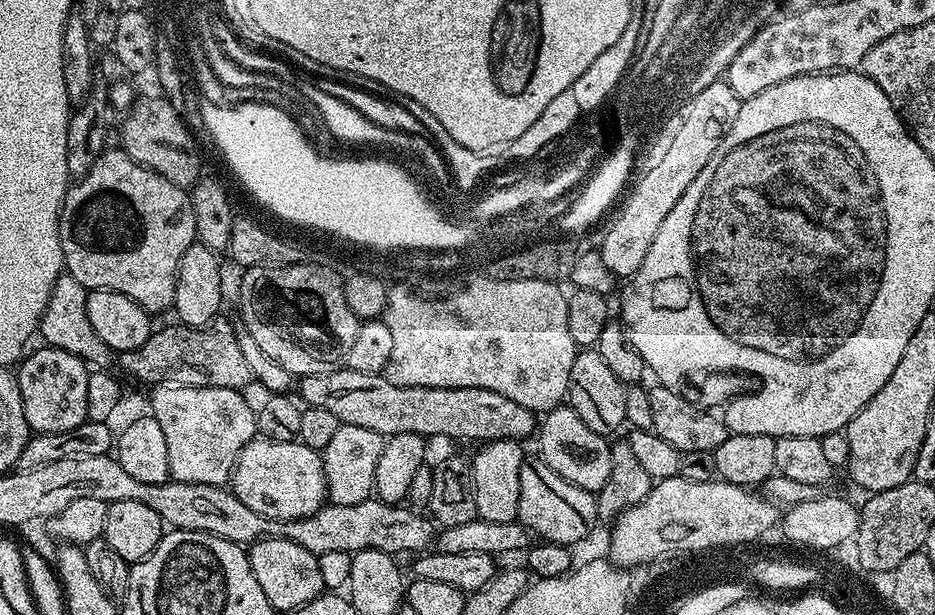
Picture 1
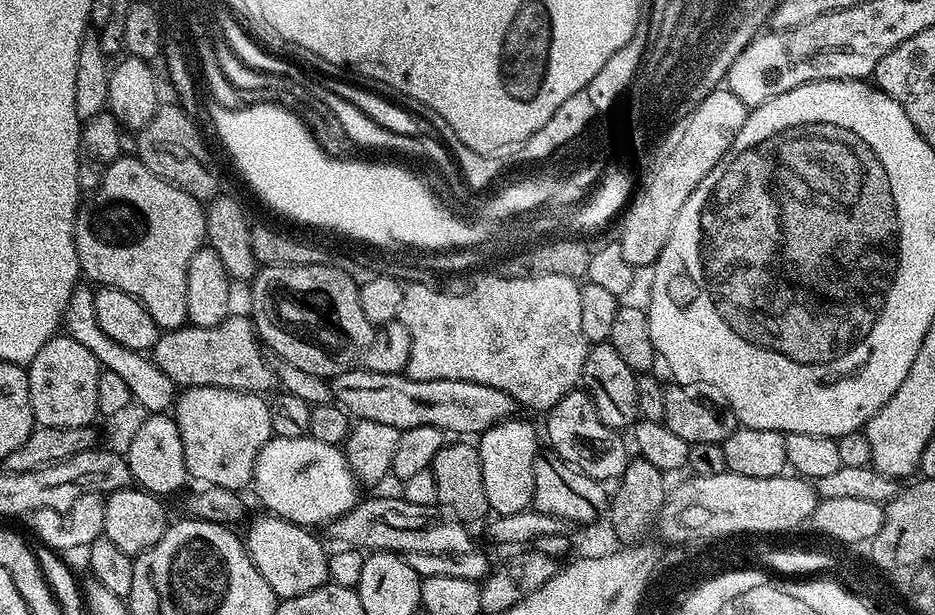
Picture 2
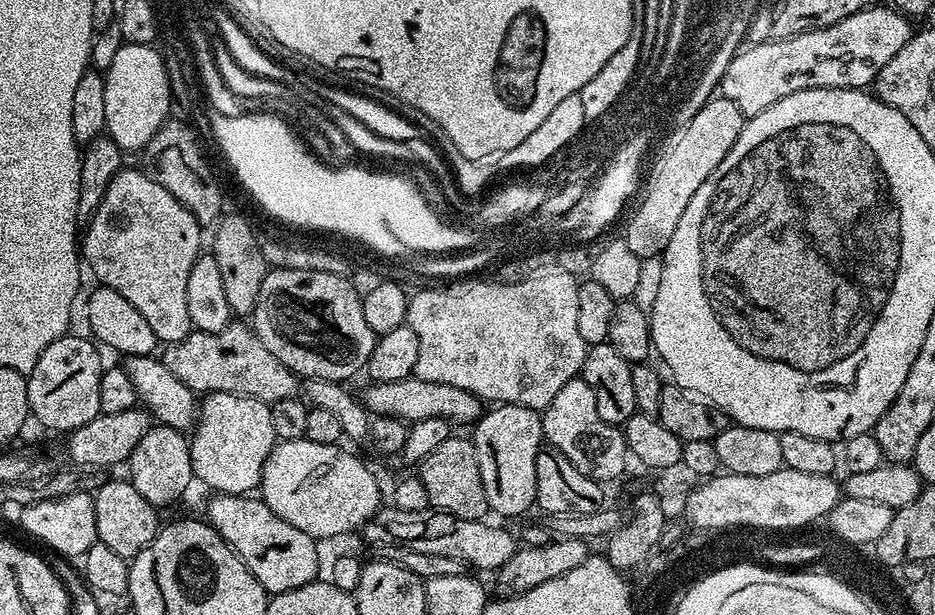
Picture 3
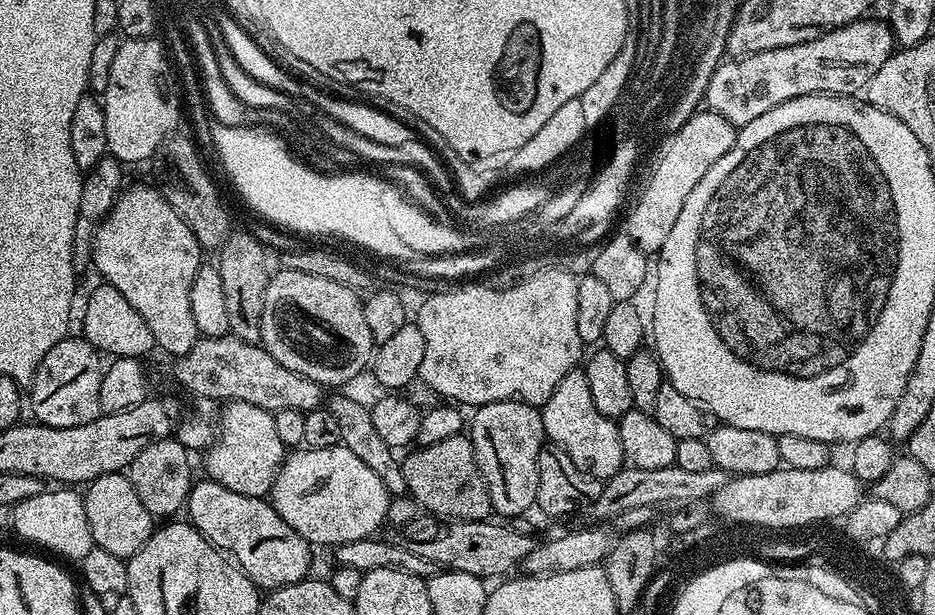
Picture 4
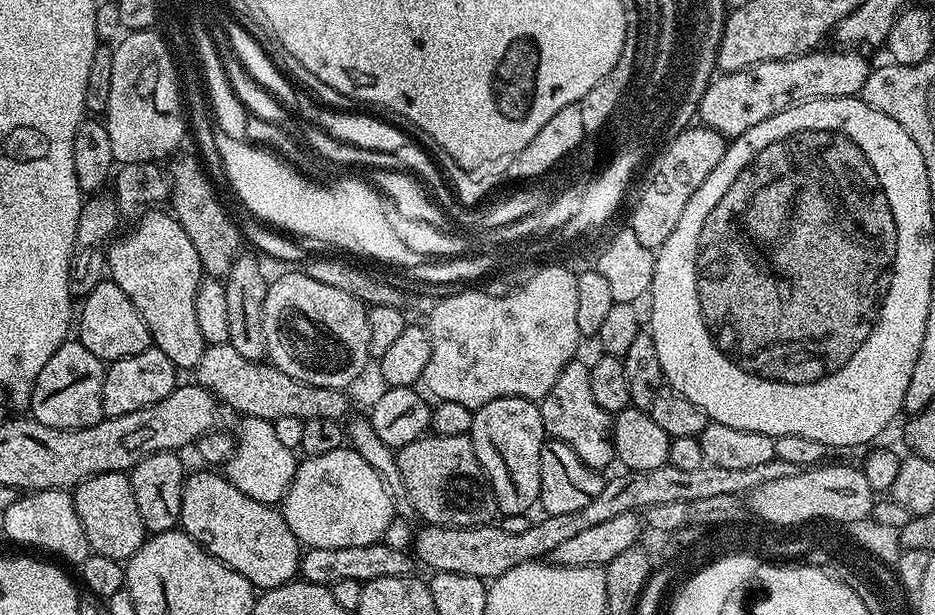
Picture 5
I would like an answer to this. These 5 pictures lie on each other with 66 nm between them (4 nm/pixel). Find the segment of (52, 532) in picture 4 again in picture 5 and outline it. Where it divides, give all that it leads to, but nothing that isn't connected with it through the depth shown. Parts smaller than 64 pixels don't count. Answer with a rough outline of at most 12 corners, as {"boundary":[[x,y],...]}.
{"boundary":[[29,492],[2,514],[16,544],[83,564],[73,493]]}

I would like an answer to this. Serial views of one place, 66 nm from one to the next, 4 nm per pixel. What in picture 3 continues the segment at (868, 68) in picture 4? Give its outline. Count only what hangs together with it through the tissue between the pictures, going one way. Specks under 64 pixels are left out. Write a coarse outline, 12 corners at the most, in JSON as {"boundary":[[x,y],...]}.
{"boundary":[[892,6],[752,44],[718,92],[745,118],[807,88],[867,89],[906,46]]}

